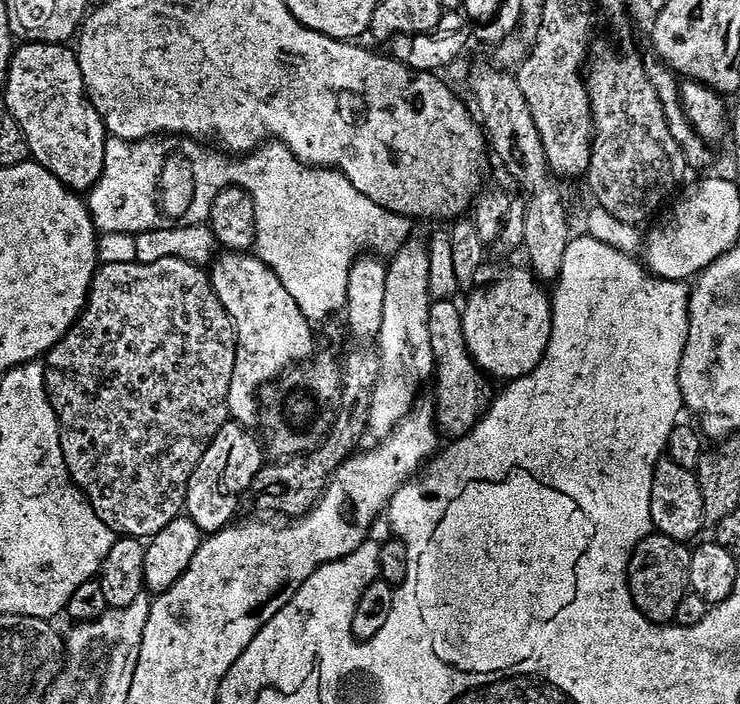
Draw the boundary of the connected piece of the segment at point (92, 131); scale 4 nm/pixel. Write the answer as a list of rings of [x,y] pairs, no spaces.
[[[24,42],[13,51],[8,64],[8,76],[2,82],[3,107],[16,119],[28,143],[31,159],[50,170],[67,188],[87,190],[102,174],[104,165],[104,142],[106,133],[98,110],[89,102],[84,91],[82,70],[78,66],[75,51],[67,43],[42,44]]]

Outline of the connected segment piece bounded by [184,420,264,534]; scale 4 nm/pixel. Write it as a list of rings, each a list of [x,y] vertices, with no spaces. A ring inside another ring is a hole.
[[[229,420],[224,423],[212,439],[210,447],[203,452],[194,473],[190,474],[184,499],[185,513],[197,525],[200,523],[200,512],[204,512],[204,516],[208,516],[208,512],[220,512],[216,520],[204,520],[204,524],[199,526],[202,532],[211,534],[231,523],[240,493],[249,489],[253,476],[264,464],[261,443],[259,446],[247,432],[249,431],[236,421]]]

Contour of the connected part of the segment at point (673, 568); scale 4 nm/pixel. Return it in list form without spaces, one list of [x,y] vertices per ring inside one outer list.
[[[653,531],[636,543],[628,563],[628,589],[634,606],[647,620],[654,624],[675,621],[678,602],[682,602],[685,592],[689,591],[691,557],[685,541],[664,536],[661,532]]]

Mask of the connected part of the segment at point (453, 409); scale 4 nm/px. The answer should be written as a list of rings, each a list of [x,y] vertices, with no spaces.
[[[436,298],[431,301],[429,314],[436,324],[432,324],[432,336],[436,340],[430,340],[433,347],[433,358],[435,360],[434,379],[436,378],[436,400],[434,399],[434,419],[437,429],[441,433],[449,432],[449,437],[459,438],[465,432],[470,431],[481,416],[484,415],[490,403],[489,381],[485,373],[480,371],[472,355],[468,351],[462,326],[460,325],[461,309],[452,298]]]

